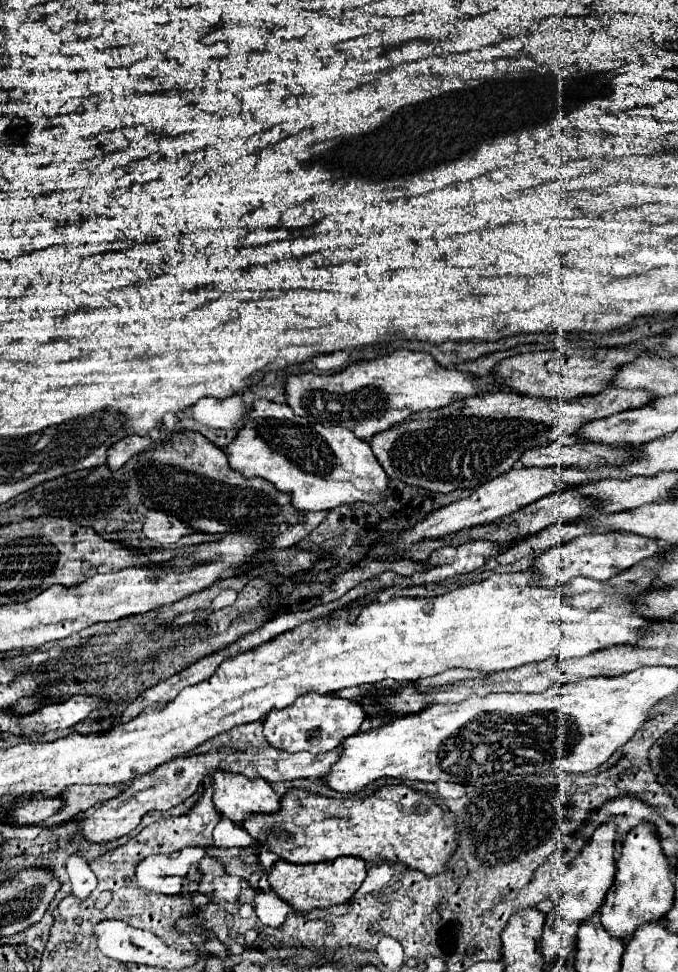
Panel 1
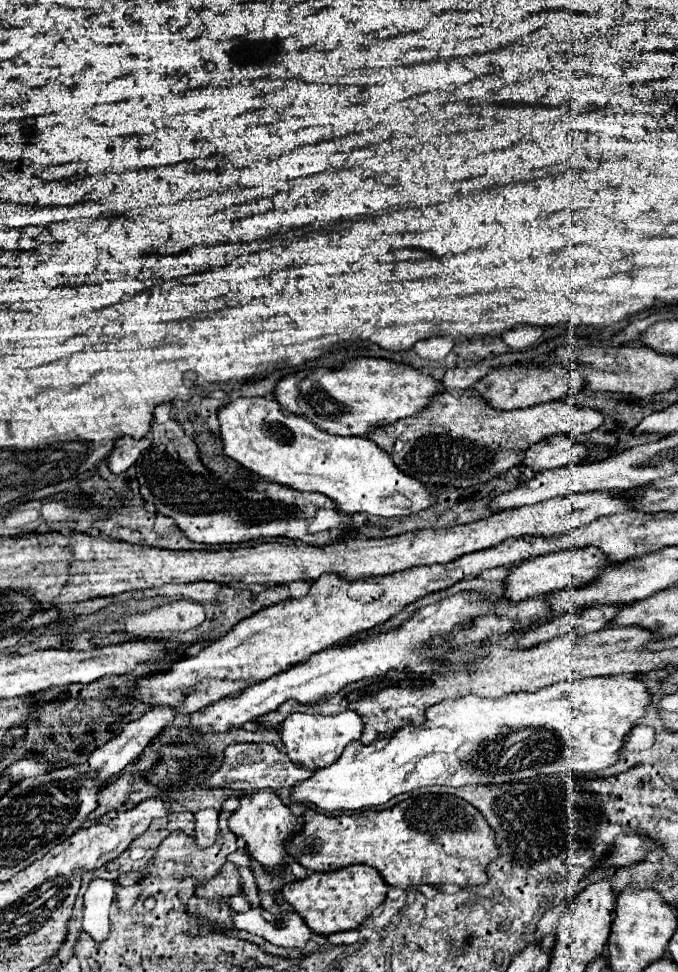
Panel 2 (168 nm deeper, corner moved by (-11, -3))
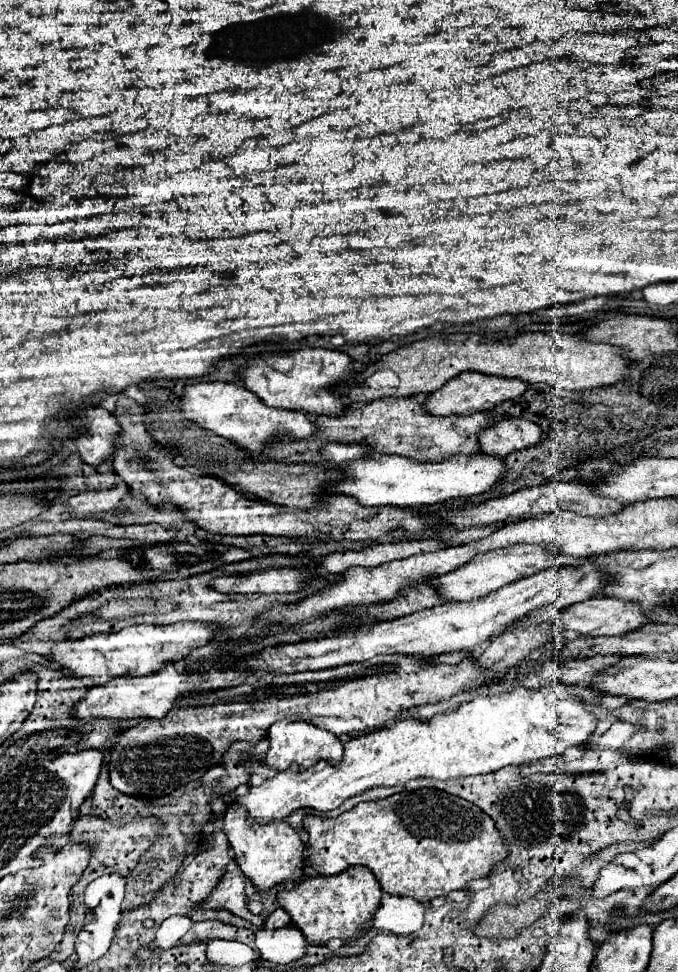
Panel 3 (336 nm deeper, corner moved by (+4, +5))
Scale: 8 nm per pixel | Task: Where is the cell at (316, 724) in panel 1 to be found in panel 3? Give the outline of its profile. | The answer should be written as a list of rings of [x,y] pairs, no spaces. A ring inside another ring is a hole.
[[[277,720],[269,728],[269,742],[271,748],[267,752],[265,762],[277,770],[287,770],[291,764],[299,764],[301,768],[309,768],[319,760],[327,760],[331,764],[337,764],[343,758],[343,744],[337,736],[325,732],[325,728],[317,728],[315,724],[307,720]]]

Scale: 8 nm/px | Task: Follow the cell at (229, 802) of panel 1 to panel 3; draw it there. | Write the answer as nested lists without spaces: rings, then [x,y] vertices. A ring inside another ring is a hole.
[[[237,802],[229,804],[227,812],[223,814],[223,832],[229,838],[229,844],[235,852],[235,862],[241,866],[243,874],[261,890],[269,890],[271,886],[287,880],[301,880],[303,868],[303,850],[305,844],[301,836],[285,822],[275,820],[273,824],[251,822],[249,812]]]

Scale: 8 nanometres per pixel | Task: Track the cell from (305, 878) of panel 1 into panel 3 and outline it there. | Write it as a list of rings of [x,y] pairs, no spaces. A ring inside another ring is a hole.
[[[353,866],[337,876],[311,876],[297,882],[293,888],[283,888],[277,894],[277,902],[309,944],[327,944],[331,938],[353,938],[355,930],[373,918],[381,894],[383,890],[373,872],[369,872],[369,868]]]

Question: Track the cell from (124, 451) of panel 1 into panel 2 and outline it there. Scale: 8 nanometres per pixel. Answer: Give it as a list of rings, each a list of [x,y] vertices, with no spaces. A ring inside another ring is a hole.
[[[120,438],[120,440],[116,440],[114,448],[112,448],[110,454],[106,456],[108,468],[110,468],[114,474],[120,474],[120,472],[128,470],[128,468],[138,460],[138,456],[142,454],[142,450],[146,450],[150,444],[152,444],[150,438],[140,438],[140,440]]]

